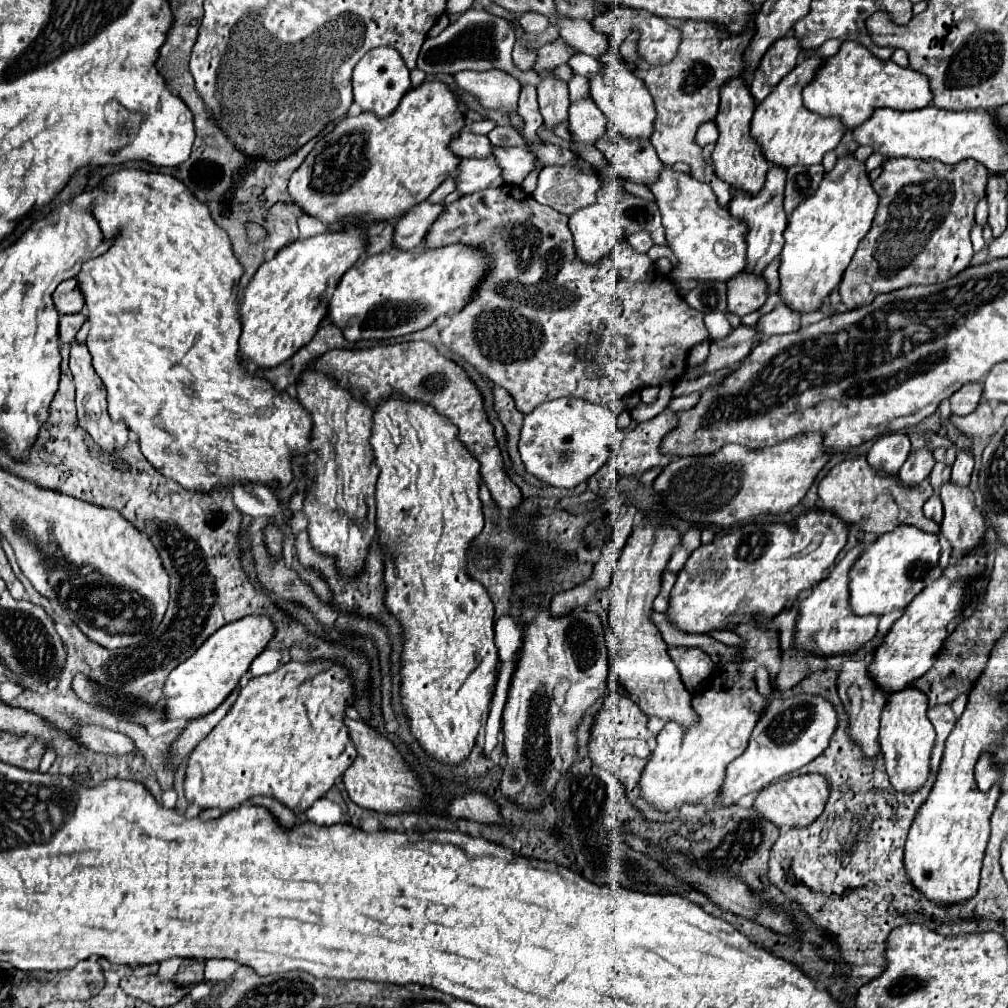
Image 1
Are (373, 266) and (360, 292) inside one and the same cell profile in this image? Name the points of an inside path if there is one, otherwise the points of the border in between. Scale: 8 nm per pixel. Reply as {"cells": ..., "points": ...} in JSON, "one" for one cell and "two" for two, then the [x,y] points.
{"cells":"one","points":[[373,272]]}

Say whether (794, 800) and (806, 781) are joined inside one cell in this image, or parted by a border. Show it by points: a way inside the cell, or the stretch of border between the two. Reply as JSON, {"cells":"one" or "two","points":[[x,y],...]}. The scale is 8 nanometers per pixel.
{"cells":"one","points":[[803,792]]}

